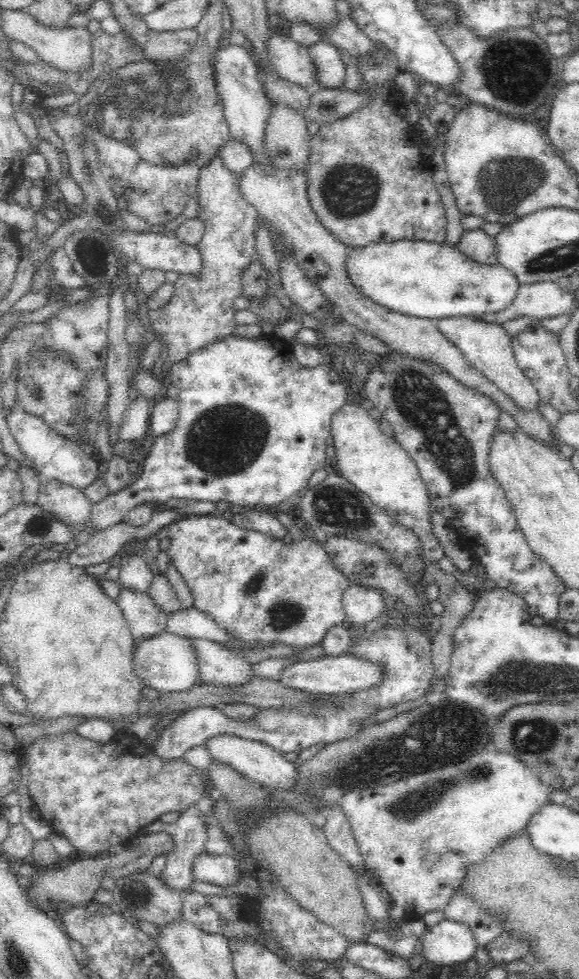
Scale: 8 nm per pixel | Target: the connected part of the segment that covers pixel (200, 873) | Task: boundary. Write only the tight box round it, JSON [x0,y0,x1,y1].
[192,852,244,887]

